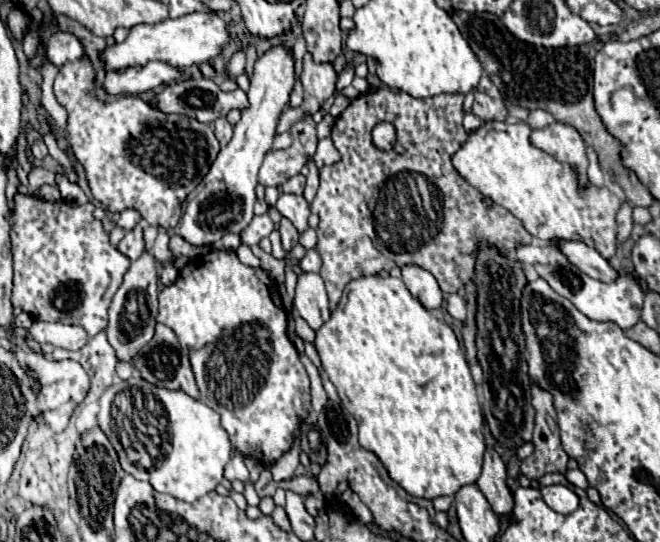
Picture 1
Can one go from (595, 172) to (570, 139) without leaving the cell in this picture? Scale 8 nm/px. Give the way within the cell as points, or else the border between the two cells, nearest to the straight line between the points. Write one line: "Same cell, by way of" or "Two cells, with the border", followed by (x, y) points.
Two cells, with the border (587, 145), (585, 151), (588, 159), (587, 177), (589, 183)

